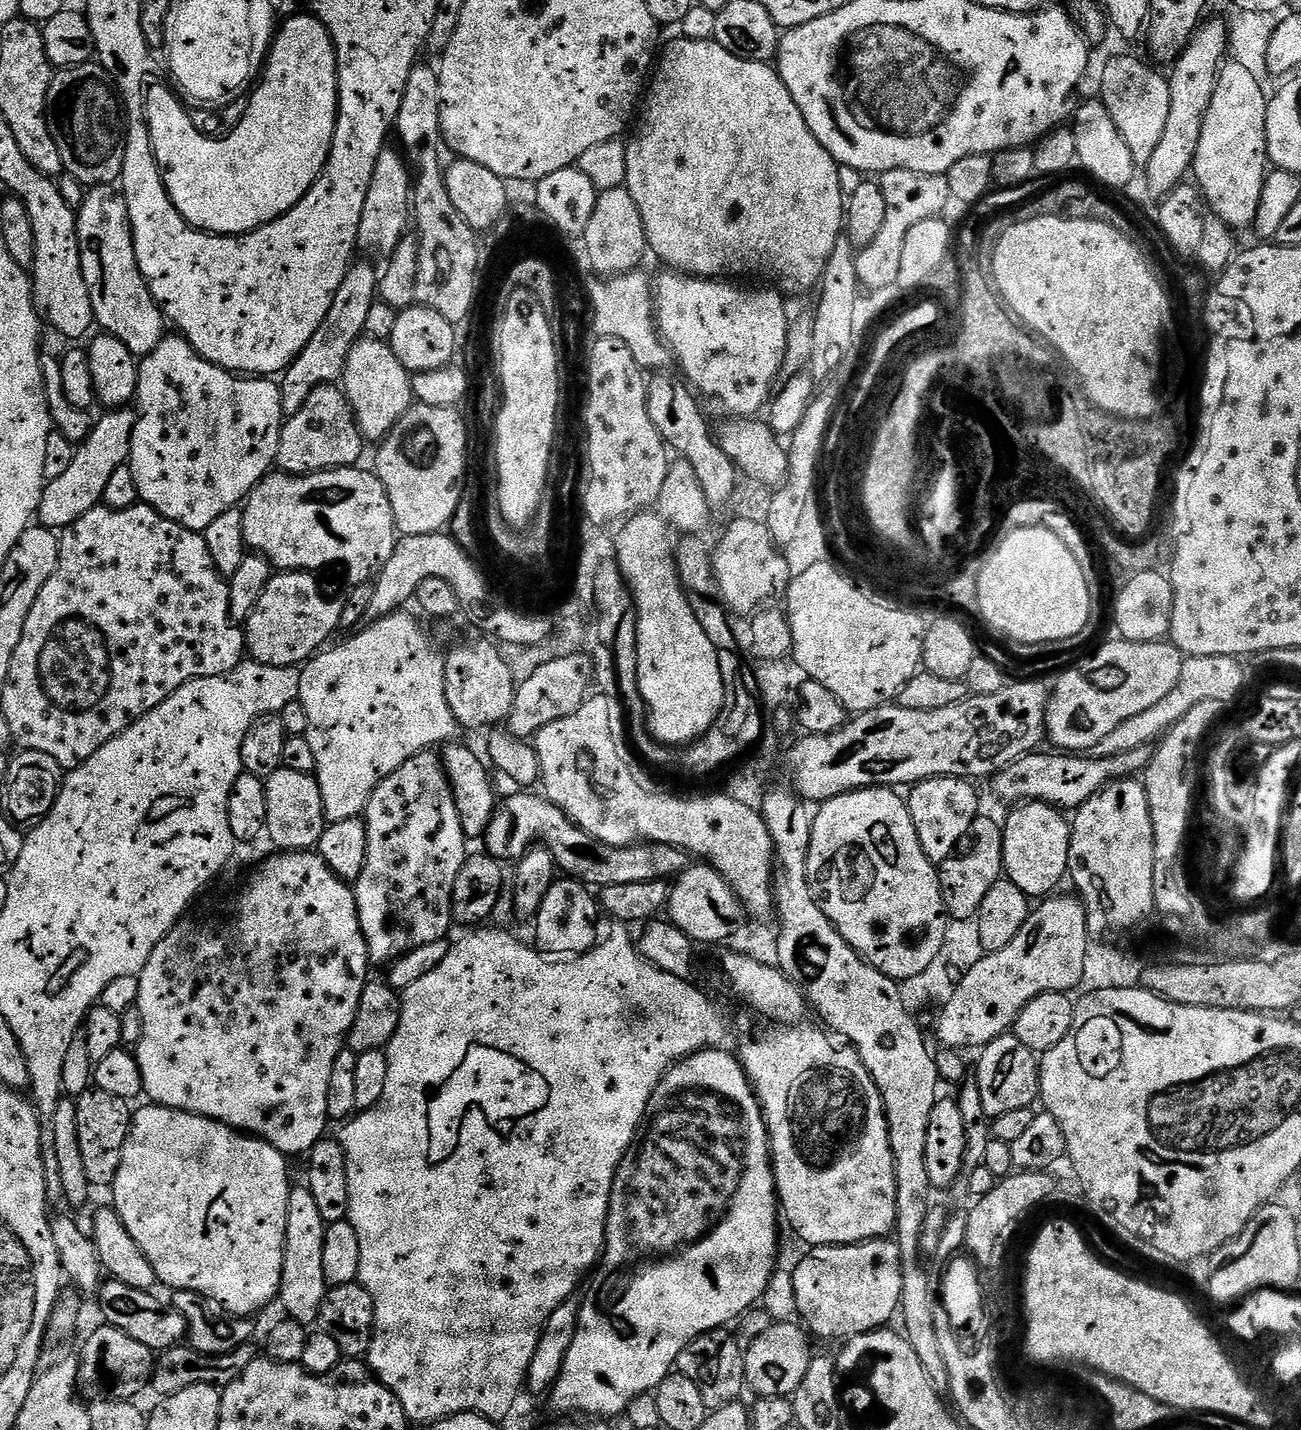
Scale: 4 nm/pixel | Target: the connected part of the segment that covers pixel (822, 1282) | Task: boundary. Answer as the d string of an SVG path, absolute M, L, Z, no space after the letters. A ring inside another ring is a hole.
M895 1239L867 1240L861 1244L822 1244L807 1249L808 1253L791 1269L797 1314L803 1327L813 1337L847 1342L853 1336L861 1336L885 1327L891 1316L900 1310L902 1298L902 1258Z

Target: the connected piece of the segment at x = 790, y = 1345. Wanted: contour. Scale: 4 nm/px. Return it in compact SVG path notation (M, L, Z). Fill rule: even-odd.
M769 1323L765 1332L760 1332L752 1340L752 1345L744 1348L744 1365L746 1366L746 1384L756 1391L757 1397L787 1396L798 1390L806 1370L814 1355L813 1341L809 1333L799 1323Z

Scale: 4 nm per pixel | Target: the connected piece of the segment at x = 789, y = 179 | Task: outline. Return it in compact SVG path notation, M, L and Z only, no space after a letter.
M676 38L665 52L663 49L655 65L654 75L642 104L642 116L643 112L644 125L641 126L640 133L633 140L627 141L626 187L638 206L638 214L642 214L648 247L653 257L656 255L658 259L665 260L669 269L701 278L736 278L739 272L769 276L773 280L771 283L784 294L804 292L812 287L815 289L821 283L835 243L846 228L846 188L844 192L840 185L842 168L824 149L822 142L814 138L810 126L806 126L804 112L794 102L794 98L790 98L790 90L786 90L779 71L771 63L738 58L716 43L715 39Z

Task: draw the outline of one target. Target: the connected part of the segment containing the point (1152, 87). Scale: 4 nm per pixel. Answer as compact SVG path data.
M1116 56L1104 68L1104 85L1100 92L1106 110L1110 110L1110 118L1114 118L1118 132L1126 138L1136 164L1147 166L1150 158L1154 158L1158 142L1162 142L1162 134L1166 134L1166 122L1170 118L1168 76L1155 72L1136 56Z

